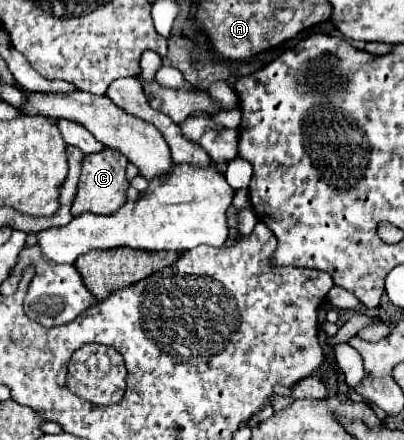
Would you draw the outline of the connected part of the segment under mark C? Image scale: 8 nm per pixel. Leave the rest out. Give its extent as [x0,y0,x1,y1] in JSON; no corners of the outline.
[72,150,128,216]

